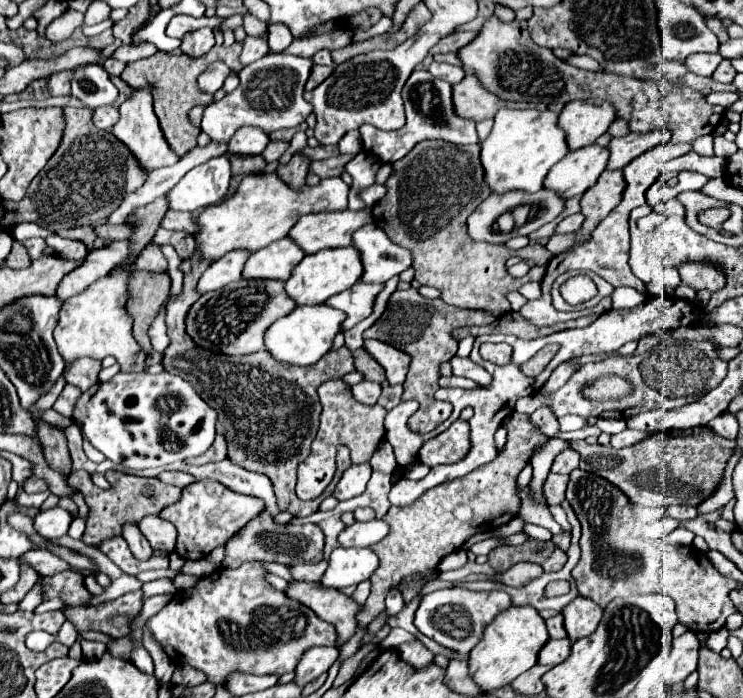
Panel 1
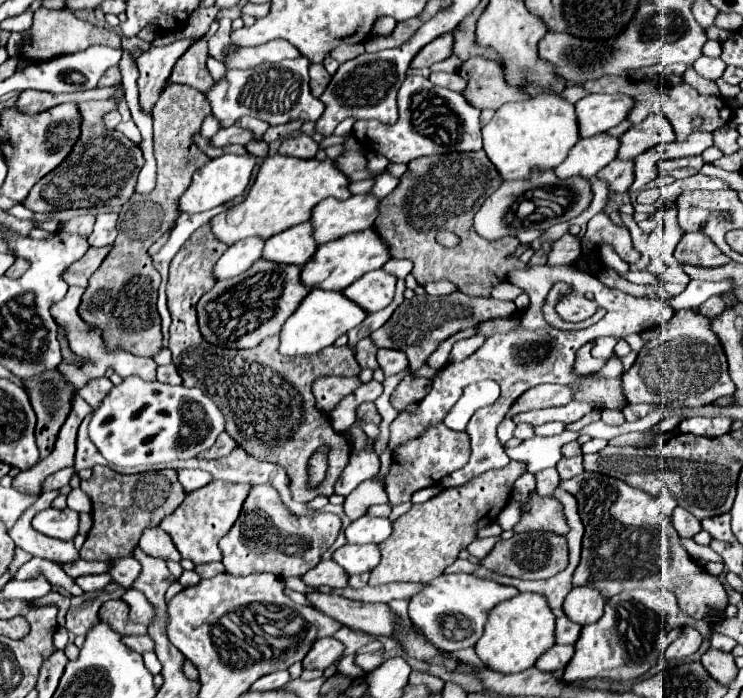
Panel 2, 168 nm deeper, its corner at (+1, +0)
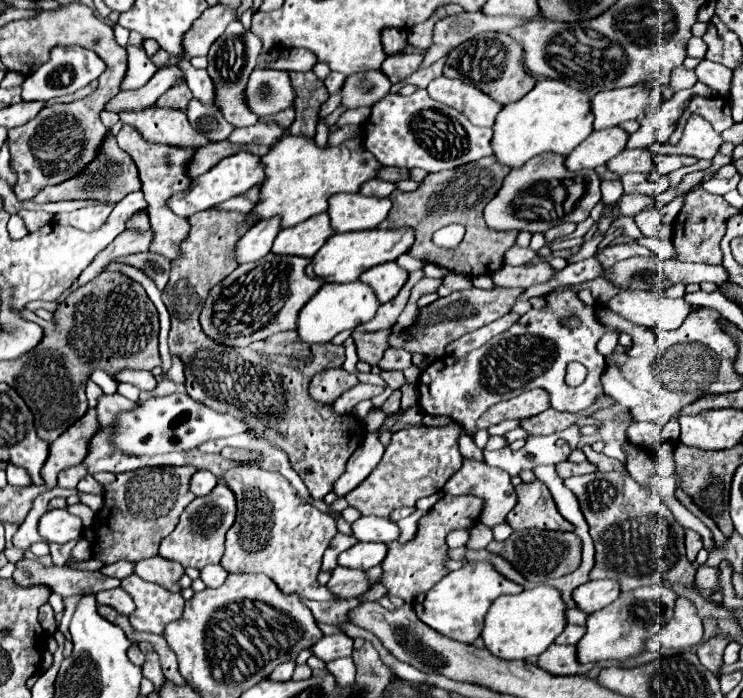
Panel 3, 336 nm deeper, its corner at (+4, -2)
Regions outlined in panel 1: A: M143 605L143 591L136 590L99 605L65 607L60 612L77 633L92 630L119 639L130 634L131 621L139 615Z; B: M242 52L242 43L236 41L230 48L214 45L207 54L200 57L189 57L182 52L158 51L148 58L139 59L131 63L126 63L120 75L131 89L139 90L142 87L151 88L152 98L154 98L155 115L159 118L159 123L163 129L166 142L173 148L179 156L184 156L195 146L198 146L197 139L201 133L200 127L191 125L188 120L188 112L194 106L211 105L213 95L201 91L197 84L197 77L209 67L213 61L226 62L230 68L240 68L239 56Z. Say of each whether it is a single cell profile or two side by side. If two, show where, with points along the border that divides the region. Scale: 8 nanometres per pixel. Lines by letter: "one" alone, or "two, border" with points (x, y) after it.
A: one
B: one

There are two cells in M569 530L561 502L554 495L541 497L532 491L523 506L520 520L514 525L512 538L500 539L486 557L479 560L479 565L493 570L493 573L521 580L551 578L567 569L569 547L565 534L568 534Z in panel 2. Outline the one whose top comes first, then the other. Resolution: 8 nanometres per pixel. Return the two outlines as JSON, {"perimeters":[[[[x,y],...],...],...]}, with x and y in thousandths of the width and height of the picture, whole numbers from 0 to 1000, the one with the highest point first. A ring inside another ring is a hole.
{"perimeters":[[[[716,703],[704,725],[700,745],[692,752],[690,764],[712,759],[734,759],[754,768],[764,765],[767,755],[762,746],[758,725],[748,712],[728,712]]],[[[712,759],[690,764],[685,774],[676,774],[666,779],[654,798],[645,802],[645,809],[664,821],[701,831],[732,831],[747,825],[763,815],[766,807],[766,784],[763,771],[734,759]]]]}

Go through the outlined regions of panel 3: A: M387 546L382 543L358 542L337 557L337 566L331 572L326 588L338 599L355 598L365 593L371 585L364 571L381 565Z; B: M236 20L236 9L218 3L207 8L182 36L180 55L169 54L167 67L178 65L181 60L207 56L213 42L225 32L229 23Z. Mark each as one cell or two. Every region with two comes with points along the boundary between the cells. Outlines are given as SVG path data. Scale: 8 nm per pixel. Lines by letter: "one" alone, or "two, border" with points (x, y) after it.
A: two, border (337, 565), (350, 567), (363, 571)
B: one

